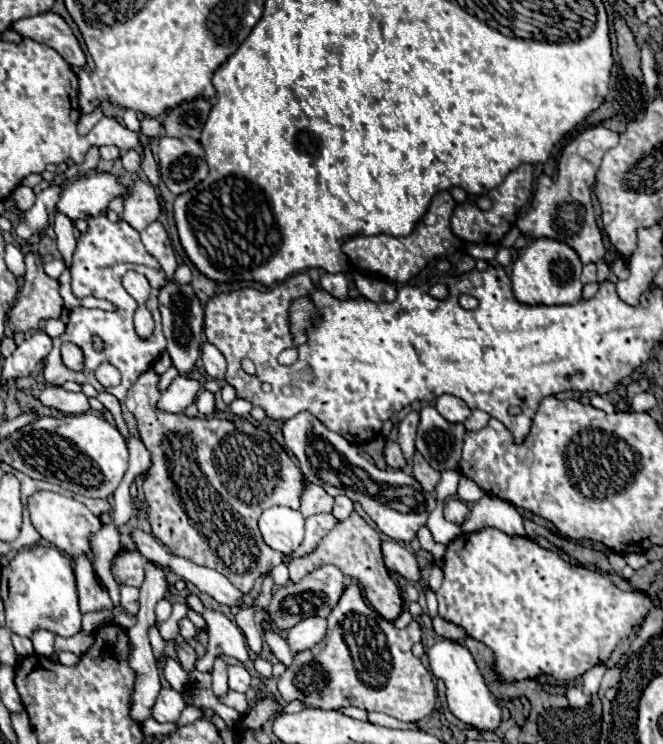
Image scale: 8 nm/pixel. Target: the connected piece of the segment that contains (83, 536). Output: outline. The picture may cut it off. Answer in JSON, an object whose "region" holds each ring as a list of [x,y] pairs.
{"region":[[[38,491],[38,493],[34,493],[34,495],[28,497],[28,511],[30,511],[30,517],[32,517],[32,523],[34,523],[36,531],[50,545],[54,545],[62,553],[70,555],[72,559],[76,559],[82,553],[90,561],[94,559],[94,551],[92,551],[90,539],[92,539],[92,535],[96,535],[100,531],[102,523],[100,523],[100,519],[96,515],[92,515],[88,511],[86,505],[78,503],[76,499],[70,499],[70,497],[52,493],[52,491]]]}

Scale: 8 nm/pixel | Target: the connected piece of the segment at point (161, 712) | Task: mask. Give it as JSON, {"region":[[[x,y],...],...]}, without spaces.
{"region":[[[162,689],[160,697],[152,709],[152,717],[160,723],[168,723],[168,721],[178,721],[180,713],[184,709],[184,699],[178,691],[174,689]]]}

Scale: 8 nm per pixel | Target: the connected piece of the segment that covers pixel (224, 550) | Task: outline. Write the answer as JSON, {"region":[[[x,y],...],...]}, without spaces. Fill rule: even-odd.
{"region":[[[150,369],[140,375],[136,385],[128,389],[128,395],[124,399],[126,407],[134,413],[138,421],[138,433],[142,443],[152,453],[152,467],[148,471],[148,477],[144,479],[144,493],[152,533],[174,555],[186,557],[196,565],[216,569],[218,573],[228,577],[230,583],[240,591],[250,591],[260,575],[266,575],[272,567],[284,561],[282,553],[276,553],[262,541],[262,535],[258,531],[258,517],[264,509],[272,505],[296,507],[304,487],[304,475],[286,455],[286,451],[266,431],[254,425],[250,443],[246,443],[242,437],[238,439],[232,421],[216,417],[186,417],[184,413],[158,411],[154,407],[160,399],[156,383],[158,375]],[[220,445],[222,455],[216,455],[216,449]]]}

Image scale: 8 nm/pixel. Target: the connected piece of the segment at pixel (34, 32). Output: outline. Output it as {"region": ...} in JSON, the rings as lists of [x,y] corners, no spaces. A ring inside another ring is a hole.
{"region":[[[40,13],[34,17],[14,21],[12,31],[56,49],[60,57],[70,65],[86,65],[84,51],[80,49],[74,31],[56,13]]]}

